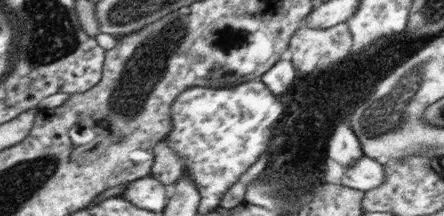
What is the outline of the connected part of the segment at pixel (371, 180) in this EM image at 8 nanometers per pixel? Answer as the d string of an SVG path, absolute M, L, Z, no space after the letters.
M359 158L349 169L343 169L341 185L367 193L377 188L384 180L384 169L380 160Z

